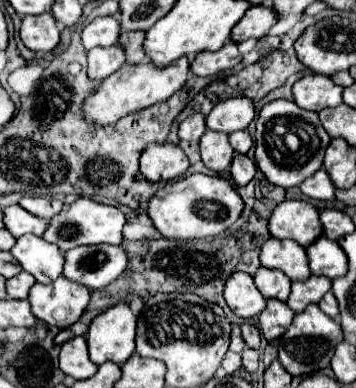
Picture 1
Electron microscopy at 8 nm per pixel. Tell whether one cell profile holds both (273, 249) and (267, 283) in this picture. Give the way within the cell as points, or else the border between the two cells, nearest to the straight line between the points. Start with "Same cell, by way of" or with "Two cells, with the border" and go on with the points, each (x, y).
Two cells, with the border (261, 265), (264, 268), (282, 270), (292, 282)

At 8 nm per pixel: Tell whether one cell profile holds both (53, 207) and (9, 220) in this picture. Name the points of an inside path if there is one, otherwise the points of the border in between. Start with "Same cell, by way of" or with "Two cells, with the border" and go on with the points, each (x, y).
Two cells, with the border (19, 205), (22, 206), (24, 210), (30, 212), (30, 214), (33, 214), (38, 218), (43, 218), (48, 222)

